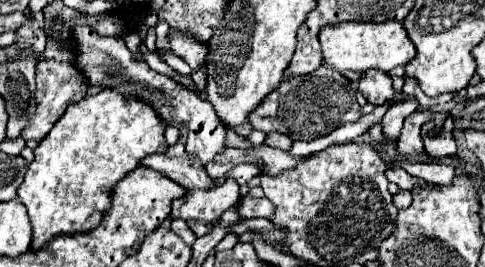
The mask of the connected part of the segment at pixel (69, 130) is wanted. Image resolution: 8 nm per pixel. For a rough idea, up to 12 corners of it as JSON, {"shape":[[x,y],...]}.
{"shape":[[110,88],[70,104],[18,198],[30,250],[92,232],[114,186],[166,152],[158,114]]}

